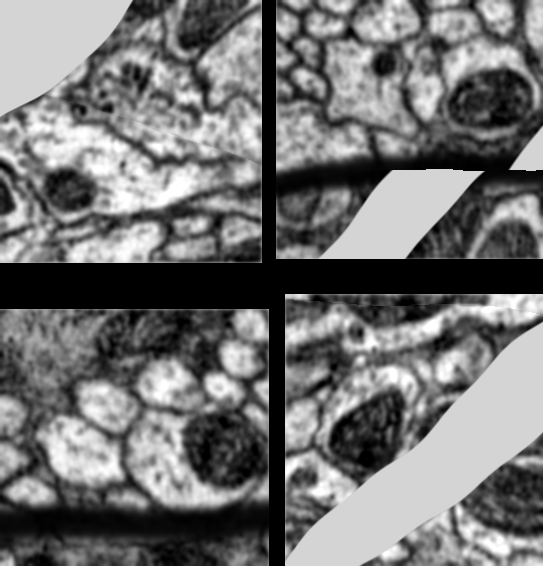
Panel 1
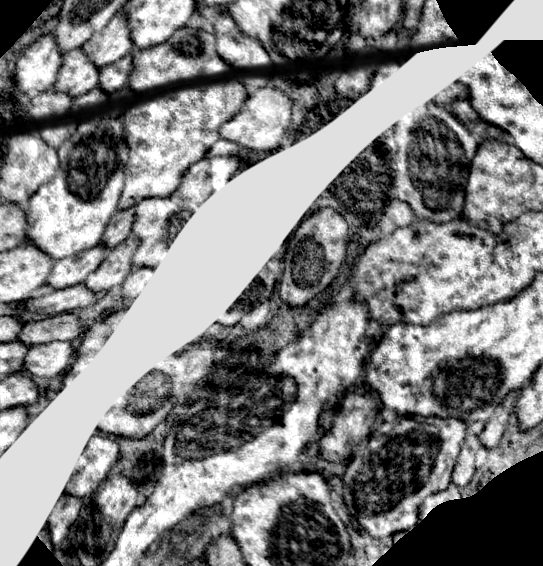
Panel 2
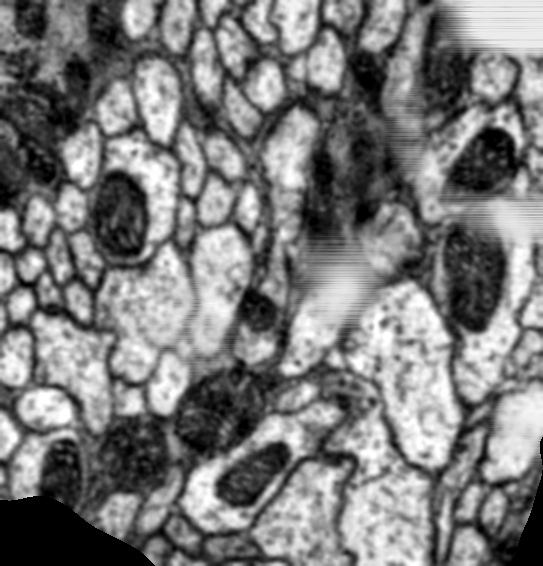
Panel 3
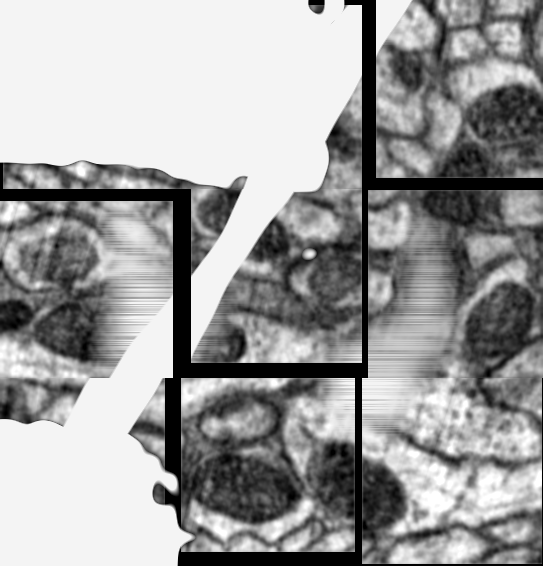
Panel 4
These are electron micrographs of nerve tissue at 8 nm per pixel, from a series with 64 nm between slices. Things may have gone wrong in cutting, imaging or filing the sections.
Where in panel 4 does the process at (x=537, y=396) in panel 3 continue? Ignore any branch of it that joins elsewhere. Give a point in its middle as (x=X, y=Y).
(x=433, y=559)

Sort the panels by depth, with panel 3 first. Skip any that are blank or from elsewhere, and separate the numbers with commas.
3, 1, 2, 4

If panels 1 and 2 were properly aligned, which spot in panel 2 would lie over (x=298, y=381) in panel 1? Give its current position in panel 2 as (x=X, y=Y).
(x=191, y=535)

